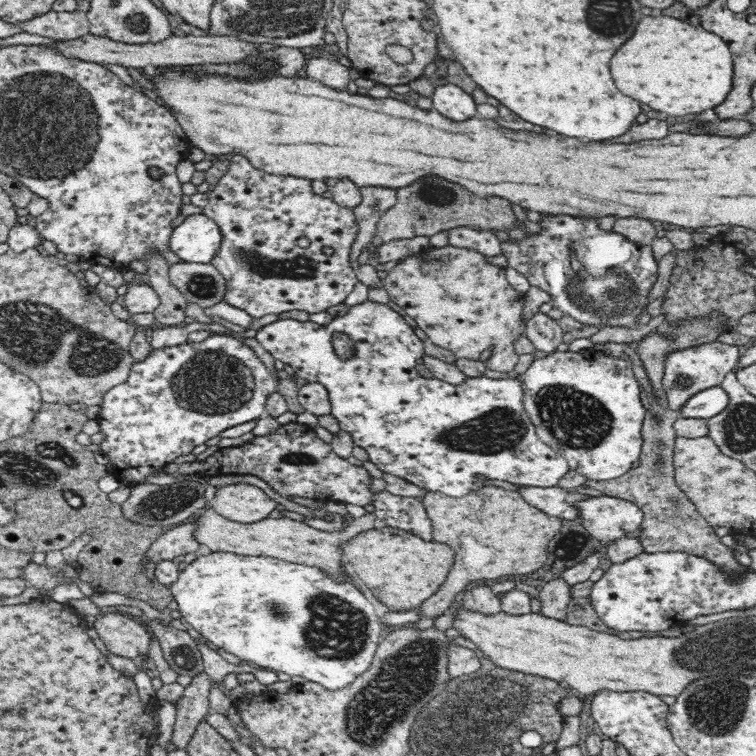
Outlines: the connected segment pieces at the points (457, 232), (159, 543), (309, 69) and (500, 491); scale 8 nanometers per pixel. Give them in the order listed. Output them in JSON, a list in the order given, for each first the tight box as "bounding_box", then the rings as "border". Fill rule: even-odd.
[{"bounding_box":[449,227,501,257],"border":[[[465,227],[449,229],[449,244],[458,248],[476,250],[484,257],[498,257],[501,241],[489,229],[473,230]]]},{"bounding_box":[146,521,200,562],"border":[[[196,521],[167,528],[166,532],[152,544],[146,557],[153,555],[156,558],[152,562],[158,562],[158,559],[172,560],[176,555],[194,553],[200,546],[195,536],[196,530],[198,530]]]},{"bounding_box":[306,57,350,88],"border":[[[316,57],[306,59],[306,72],[308,78],[320,81],[328,88],[346,88],[350,82],[350,68],[342,66],[339,61]]]},{"bounding_box":[415,485,561,620],"border":[[[476,485],[469,494],[458,499],[448,498],[443,493],[426,492],[422,502],[432,521],[433,541],[446,542],[460,554],[456,554],[454,566],[450,566],[442,586],[415,608],[420,616],[418,620],[434,620],[445,610],[450,610],[455,596],[469,585],[510,574],[527,575],[542,568],[548,544],[561,528],[558,517],[531,506],[518,492],[494,485]],[[456,512],[460,512],[460,518]]]}]

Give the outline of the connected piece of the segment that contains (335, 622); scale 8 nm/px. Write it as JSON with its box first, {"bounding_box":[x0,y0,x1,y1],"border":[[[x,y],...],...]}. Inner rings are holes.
{"bounding_box":[168,552,382,690],"border":[[[228,552],[196,556],[168,586],[180,615],[206,642],[230,652],[254,667],[302,676],[328,690],[348,686],[370,664],[380,642],[382,625],[372,604],[352,584],[338,584],[313,566],[272,557],[249,557]]]}

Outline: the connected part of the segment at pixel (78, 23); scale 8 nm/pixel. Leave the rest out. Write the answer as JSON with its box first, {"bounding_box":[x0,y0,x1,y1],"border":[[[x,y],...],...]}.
{"bounding_box":[15,12,89,41],"border":[[[46,12],[20,23],[15,23],[22,33],[41,36],[55,41],[74,40],[89,34],[86,12]]]}

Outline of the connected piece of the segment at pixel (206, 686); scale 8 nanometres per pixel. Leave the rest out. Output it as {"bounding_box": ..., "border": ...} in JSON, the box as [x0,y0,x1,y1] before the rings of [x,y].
{"bounding_box":[171,671,211,750],"border":[[[202,671],[185,688],[182,698],[174,704],[175,722],[172,727],[171,742],[175,750],[185,750],[198,726],[198,722],[211,711],[209,706],[210,677]]]}

